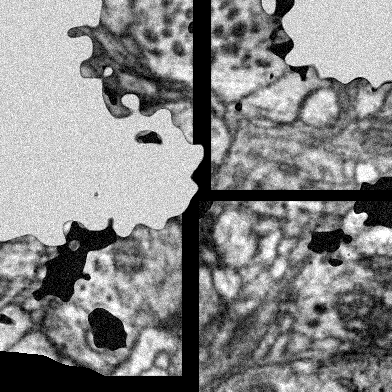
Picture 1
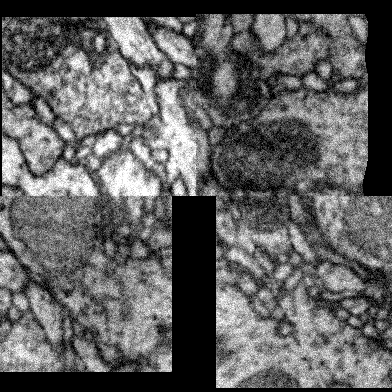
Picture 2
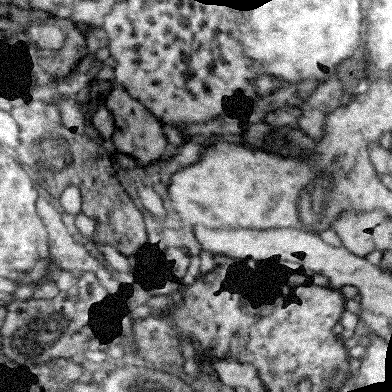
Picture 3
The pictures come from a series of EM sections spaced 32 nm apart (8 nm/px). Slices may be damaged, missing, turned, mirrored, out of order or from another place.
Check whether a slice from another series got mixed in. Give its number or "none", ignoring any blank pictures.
2

